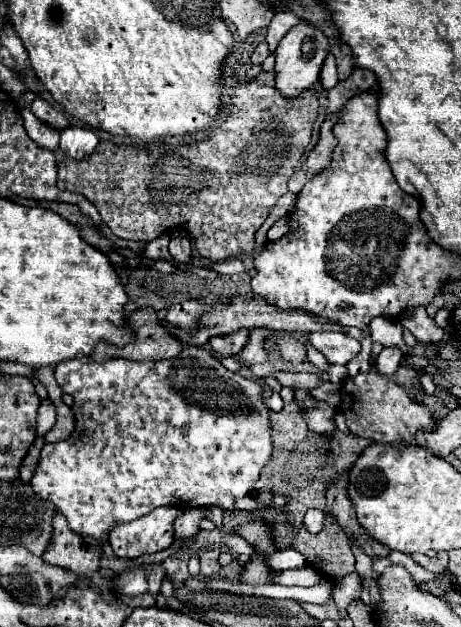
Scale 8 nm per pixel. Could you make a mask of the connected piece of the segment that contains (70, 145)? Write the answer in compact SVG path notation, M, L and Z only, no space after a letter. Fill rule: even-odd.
M68 126L60 132L60 150L68 158L86 158L94 152L98 146L98 136L94 130L80 128L80 126Z

